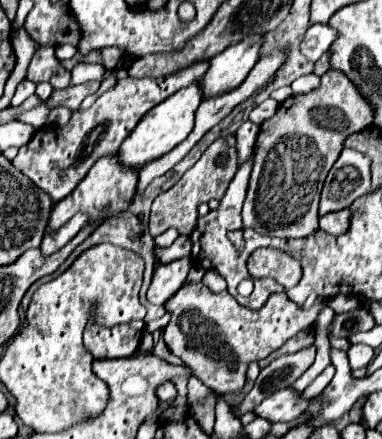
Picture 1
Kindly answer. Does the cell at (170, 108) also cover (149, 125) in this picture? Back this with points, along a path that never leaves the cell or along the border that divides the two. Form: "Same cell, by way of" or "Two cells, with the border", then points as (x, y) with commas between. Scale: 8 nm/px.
Same cell, by way of (161, 118)

